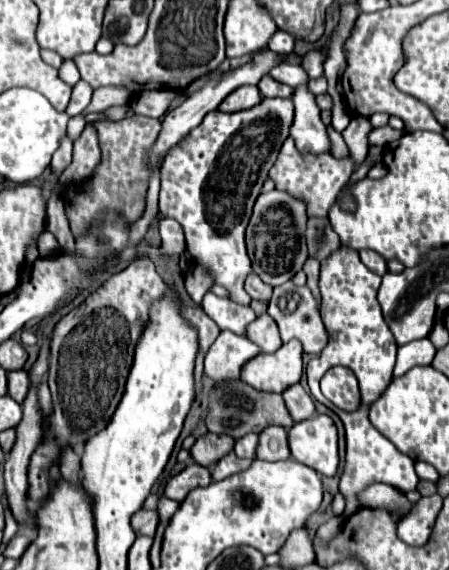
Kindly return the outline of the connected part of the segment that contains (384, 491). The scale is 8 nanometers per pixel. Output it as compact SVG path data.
M382 483L368 485L358 495L358 503L362 507L380 507L380 505L398 507L398 509L402 509L402 513L410 513L410 509L412 509L412 503L406 499L404 493L400 493L392 485L382 485Z

